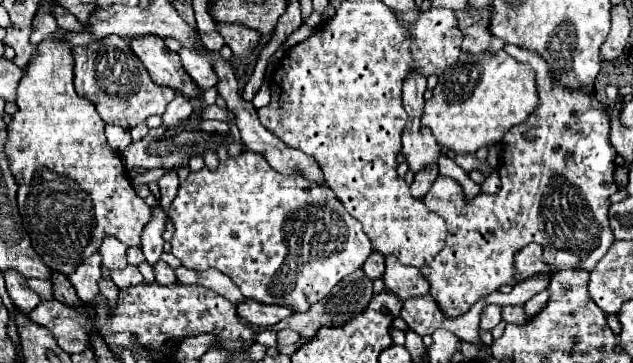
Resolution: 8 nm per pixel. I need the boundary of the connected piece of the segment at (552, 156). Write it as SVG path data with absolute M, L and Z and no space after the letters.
M505 45L503 49L519 63L525 63L535 71L539 107L527 117L527 121L511 127L511 131L503 137L501 147L503 161L499 165L501 189L493 195L479 193L475 199L465 203L465 197L461 195L461 187L457 181L449 177L437 177L429 193L423 197L427 209L441 215L447 223L445 249L439 255L435 255L431 263L421 267L421 273L423 277L427 277L431 285L429 291L431 297L437 301L443 315L449 319L467 313L479 299L497 291L501 285L515 285L517 283L515 255L533 241L541 243L543 261L553 269L551 273L541 275L555 275L557 271L565 269L591 271L615 241L607 217L611 205L609 197L617 191L617 185L613 181L617 153L609 141L611 129L609 113L595 97L581 91L567 91L555 85L551 81L549 67L543 63L541 55L515 45Z

